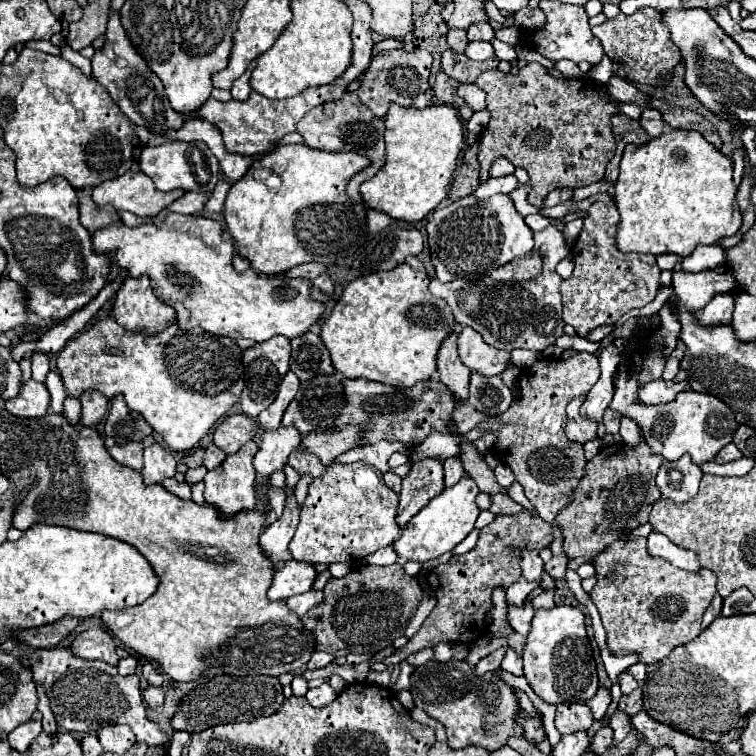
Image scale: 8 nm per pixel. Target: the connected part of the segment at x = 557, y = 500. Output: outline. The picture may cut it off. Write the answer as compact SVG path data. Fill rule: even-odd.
M577 352L575 356L563 358L541 358L533 366L523 368L519 374L521 384L521 400L515 400L505 414L493 416L483 420L479 426L489 426L491 432L499 438L493 446L495 458L499 462L509 464L515 472L515 480L523 486L525 496L537 508L537 514L543 522L553 526L553 558L545 562L545 570L557 580L565 576L567 570L567 554L563 550L563 532L559 524L555 524L557 514L571 504L573 492L579 486L581 478L585 476L585 454L583 444L571 442L565 436L565 422L567 404L589 392L599 378L599 360L593 354Z

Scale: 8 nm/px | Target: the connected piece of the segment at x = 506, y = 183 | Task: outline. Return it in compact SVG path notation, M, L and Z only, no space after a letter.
M509 174L503 178L489 178L487 182L481 182L479 188L475 190L475 196L479 196L479 200L485 200L487 196L493 196L493 194L509 194L515 188L519 188L519 182L513 174Z

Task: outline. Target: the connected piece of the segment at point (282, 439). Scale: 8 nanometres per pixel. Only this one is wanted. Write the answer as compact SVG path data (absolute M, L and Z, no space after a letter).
M279 426L273 432L265 432L259 444L259 452L253 460L257 474L271 476L275 470L281 470L287 462L287 456L299 442L301 434L293 426Z

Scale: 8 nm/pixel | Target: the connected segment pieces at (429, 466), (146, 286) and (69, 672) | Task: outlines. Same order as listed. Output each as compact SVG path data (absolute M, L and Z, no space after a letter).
M425 458L421 462L413 462L409 474L403 478L401 484L397 506L399 528L405 528L409 520L429 504L429 500L443 492L443 488L443 462L439 458Z
M129 276L115 294L113 316L123 328L147 328L149 334L155 334L175 320L175 310L155 296L147 276Z
M67 648L37 650L31 654L31 672L37 684L43 684L53 708L57 726L65 732L91 732L107 724L127 724L139 742L147 746L169 746L169 736L147 716L147 706L141 698L139 678L135 674L121 676L117 666L99 660L79 660Z

